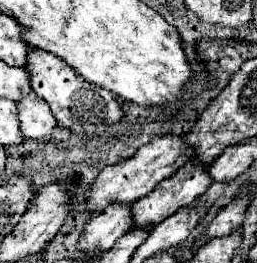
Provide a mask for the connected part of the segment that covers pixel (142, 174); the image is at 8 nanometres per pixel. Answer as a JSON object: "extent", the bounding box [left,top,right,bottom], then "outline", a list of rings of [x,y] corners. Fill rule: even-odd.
{"extent":[86,134,194,214],"outline":[[[168,134],[168,136],[152,138],[148,144],[140,146],[134,156],[130,156],[130,158],[114,164],[114,166],[106,166],[100,172],[92,190],[86,192],[88,212],[100,214],[100,212],[104,212],[104,208],[108,204],[132,204],[134,200],[144,198],[164,178],[170,178],[192,154],[194,154],[194,148],[190,148],[190,144],[186,144],[180,136],[170,136]]]}

